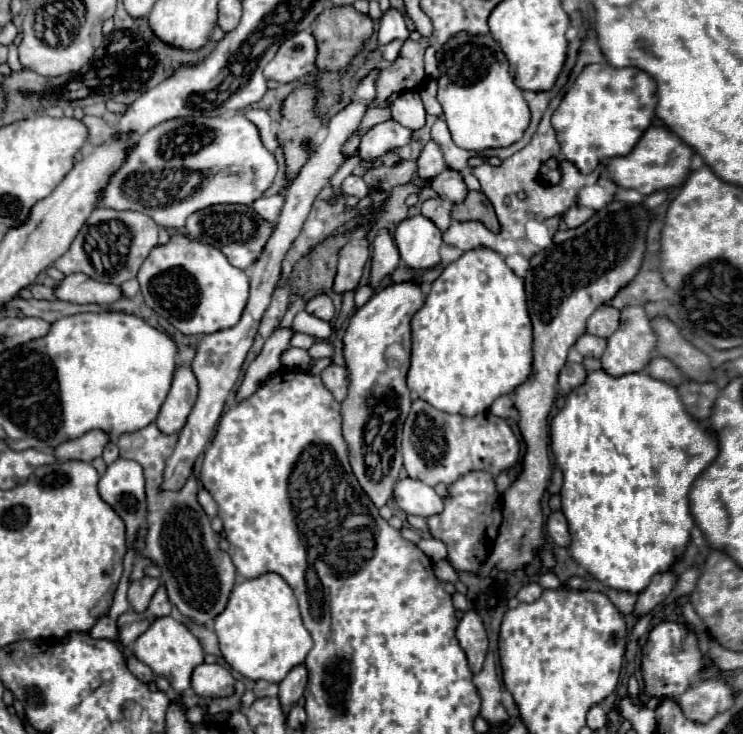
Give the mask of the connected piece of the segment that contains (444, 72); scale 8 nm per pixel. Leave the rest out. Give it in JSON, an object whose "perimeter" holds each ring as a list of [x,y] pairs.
{"perimeter":[[[459,32],[459,36],[451,36],[451,40],[437,50],[437,60],[437,100],[443,106],[443,118],[457,146],[483,152],[521,140],[529,126],[529,106],[523,98],[523,90],[513,82],[507,58],[495,38],[489,34],[471,36],[469,32]]]}

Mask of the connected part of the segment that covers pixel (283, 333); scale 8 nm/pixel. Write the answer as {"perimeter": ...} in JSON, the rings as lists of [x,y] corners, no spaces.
{"perimeter":[[[277,328],[271,334],[271,338],[265,342],[259,356],[245,370],[245,378],[243,378],[237,394],[235,394],[235,402],[241,402],[247,396],[251,396],[265,380],[271,378],[271,374],[275,374],[281,368],[279,356],[283,350],[289,348],[291,336],[293,336],[293,332],[289,328]]]}

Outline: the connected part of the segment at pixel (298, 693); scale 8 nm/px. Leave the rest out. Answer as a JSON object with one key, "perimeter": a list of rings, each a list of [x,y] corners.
{"perimeter":[[[305,664],[295,666],[279,684],[279,700],[285,712],[289,712],[289,708],[299,702],[299,698],[303,696],[307,686],[307,668]]]}

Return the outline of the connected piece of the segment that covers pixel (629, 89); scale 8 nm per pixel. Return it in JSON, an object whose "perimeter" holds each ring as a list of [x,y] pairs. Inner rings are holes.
{"perimeter":[[[607,62],[585,66],[551,118],[561,154],[581,172],[591,172],[603,158],[629,154],[641,134],[649,128],[655,104],[657,86],[643,70],[617,70]]]}

